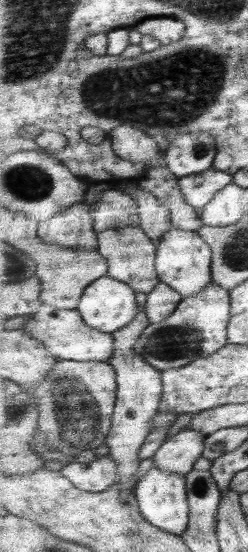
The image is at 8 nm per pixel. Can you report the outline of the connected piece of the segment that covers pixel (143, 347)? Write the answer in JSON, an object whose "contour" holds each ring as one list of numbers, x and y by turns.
{"contour":[[216,282,194,297,185,297,167,321,151,323,138,341,136,352,162,372,184,368,218,352,229,344,232,301,231,291]]}

